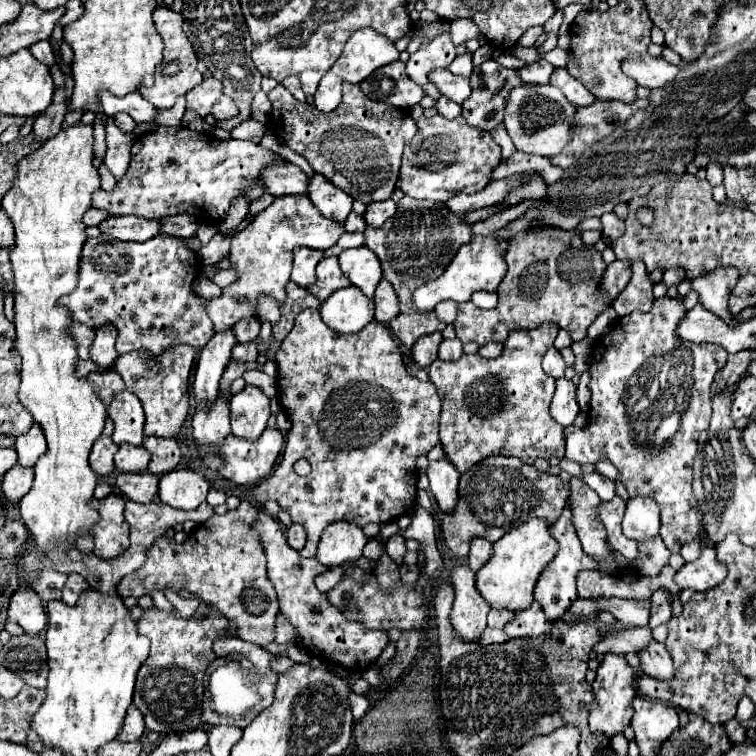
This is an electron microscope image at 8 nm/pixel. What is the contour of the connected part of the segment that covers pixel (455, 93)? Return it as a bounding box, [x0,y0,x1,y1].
[427,69,471,103]

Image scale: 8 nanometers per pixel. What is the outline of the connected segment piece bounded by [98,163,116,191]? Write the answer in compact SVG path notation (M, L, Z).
M102 163L98 171L101 179L101 188L105 191L111 191L116 183L114 176L108 171L104 163Z

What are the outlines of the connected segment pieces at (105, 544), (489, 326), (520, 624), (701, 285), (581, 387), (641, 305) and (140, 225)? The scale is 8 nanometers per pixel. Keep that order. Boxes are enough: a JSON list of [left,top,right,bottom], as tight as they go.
[[91,493,129,559],[455,227,613,343],[505,601,553,639],[691,267,739,325],[577,371,591,411],[613,263,653,317],[99,217,159,241]]

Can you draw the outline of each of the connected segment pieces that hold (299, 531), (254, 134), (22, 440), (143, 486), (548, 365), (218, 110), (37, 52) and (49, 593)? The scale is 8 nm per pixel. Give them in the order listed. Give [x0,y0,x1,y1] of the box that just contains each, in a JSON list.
[[287,525,305,551],[231,119,265,143],[15,423,47,467],[117,473,159,503],[543,347,565,379],[211,95,239,121],[29,41,55,69],[31,571,67,601]]

